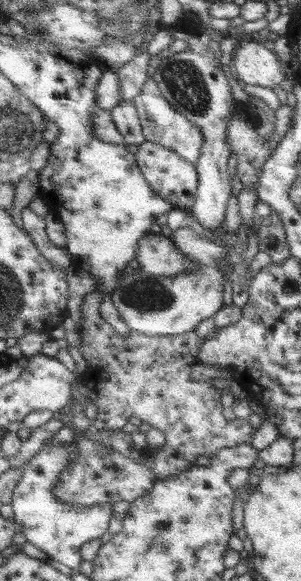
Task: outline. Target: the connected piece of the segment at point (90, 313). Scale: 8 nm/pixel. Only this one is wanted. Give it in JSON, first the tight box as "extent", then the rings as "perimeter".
{"extent":[79,290,254,480],"perimeter":[[[94,290],[84,295],[80,305],[81,327],[79,329],[79,351],[87,362],[87,373],[81,376],[85,385],[86,395],[97,410],[96,419],[91,422],[93,429],[122,429],[130,417],[135,416],[142,422],[150,424],[160,430],[165,436],[165,443],[160,450],[150,450],[146,458],[148,467],[154,471],[158,480],[174,477],[178,473],[196,466],[198,457],[216,457],[220,449],[250,444],[253,440],[254,426],[246,420],[234,419],[228,421],[222,413],[220,390],[212,385],[213,379],[230,379],[220,365],[206,363],[198,357],[198,352],[205,340],[200,341],[200,336],[195,331],[182,335],[166,335],[162,337],[148,337],[144,333],[132,331],[128,339],[122,339],[116,329],[108,323],[100,312],[104,293]]]}

